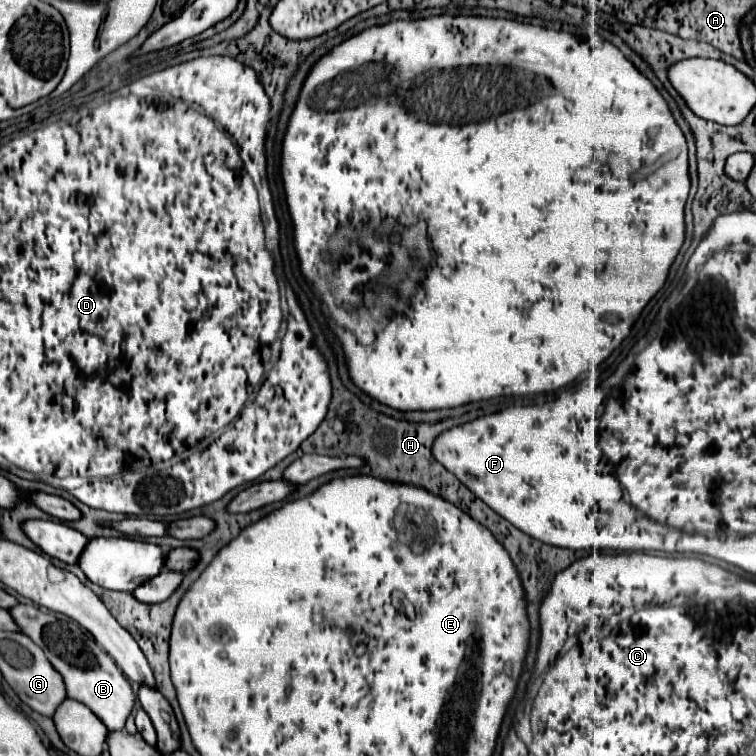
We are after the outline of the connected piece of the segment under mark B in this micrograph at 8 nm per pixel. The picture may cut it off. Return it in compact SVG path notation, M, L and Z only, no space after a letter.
M17 605L11 611L11 615L17 619L23 633L27 633L47 653L51 665L59 669L67 685L67 697L95 711L109 731L123 731L129 715L137 709L139 699L137 699L137 691L133 691L127 677L123 677L123 673L117 669L111 655L105 649L101 649L99 643L93 641L93 637L79 627L79 623L71 619L69 623L65 621L59 623L55 615L43 613L35 605Z

